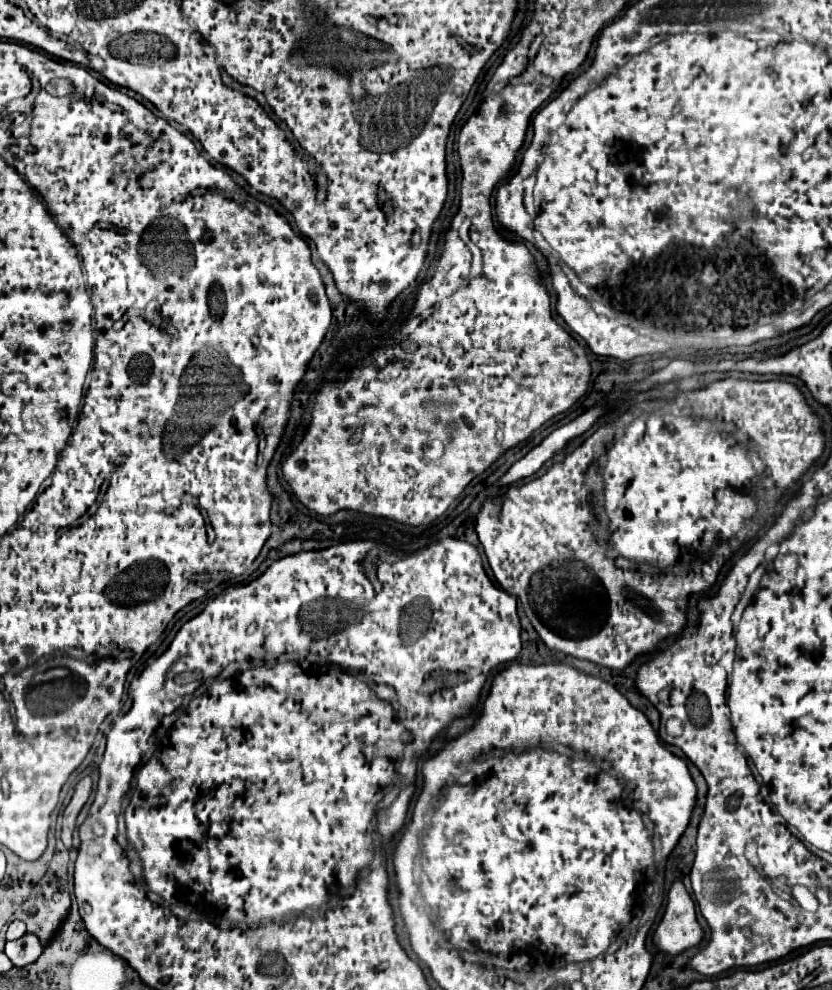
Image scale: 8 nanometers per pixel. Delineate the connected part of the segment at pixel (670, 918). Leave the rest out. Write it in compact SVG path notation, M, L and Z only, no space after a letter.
M673 880L667 892L665 914L653 932L653 946L667 956L677 956L687 948L701 944L703 934L705 932L695 918L691 896L681 880Z

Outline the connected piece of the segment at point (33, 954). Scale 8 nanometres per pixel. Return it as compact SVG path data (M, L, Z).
M31 932L21 936L19 940L5 944L5 954L17 968L35 962L41 956L41 952L43 952L43 946L37 940L37 936L33 936Z

